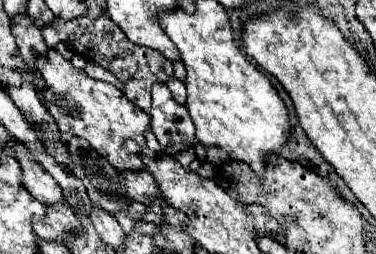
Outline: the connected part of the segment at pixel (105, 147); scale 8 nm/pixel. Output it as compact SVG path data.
M49 49L47 59L39 59L37 71L47 83L45 101L49 105L49 113L53 115L55 123L59 125L61 141L67 143L71 135L85 137L91 147L103 155L115 169L119 171L137 171L141 169L139 163L131 163L129 149L125 145L127 139L135 141L137 145L145 147L145 129L151 123L151 117L133 105L115 85L91 79L85 71L79 71L55 49Z

